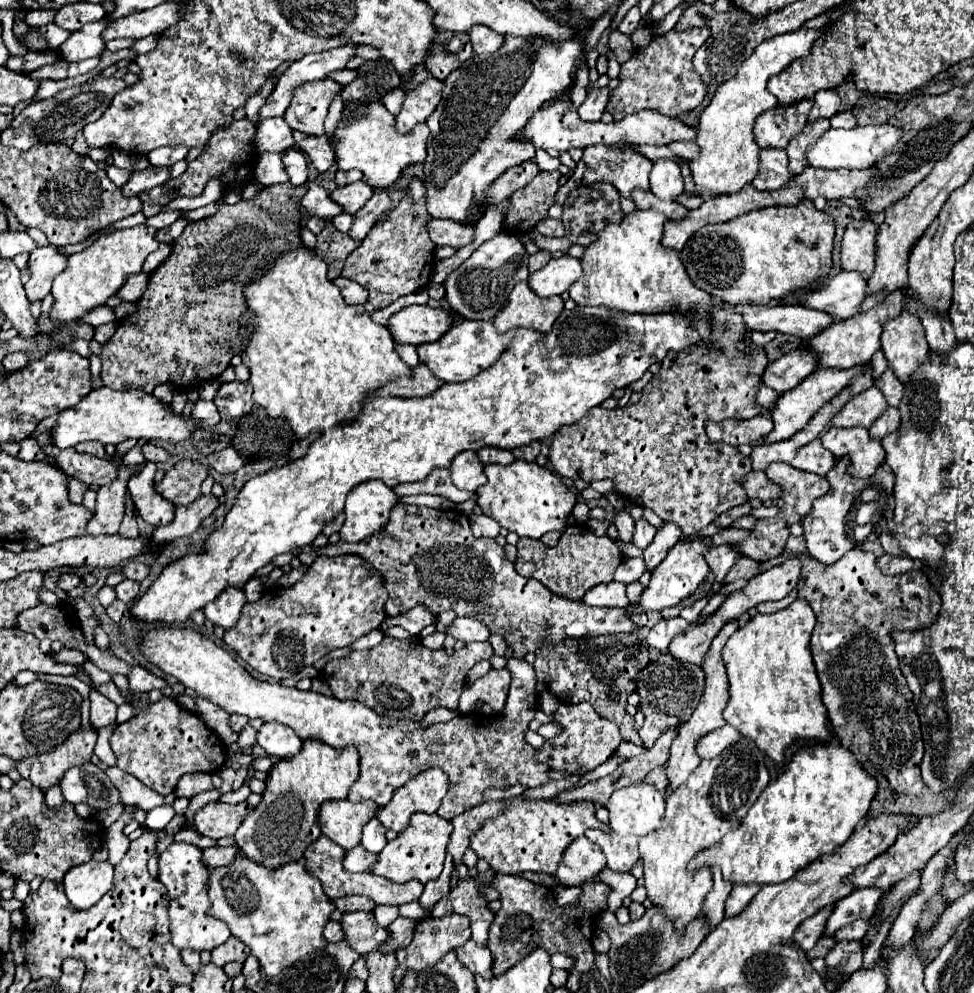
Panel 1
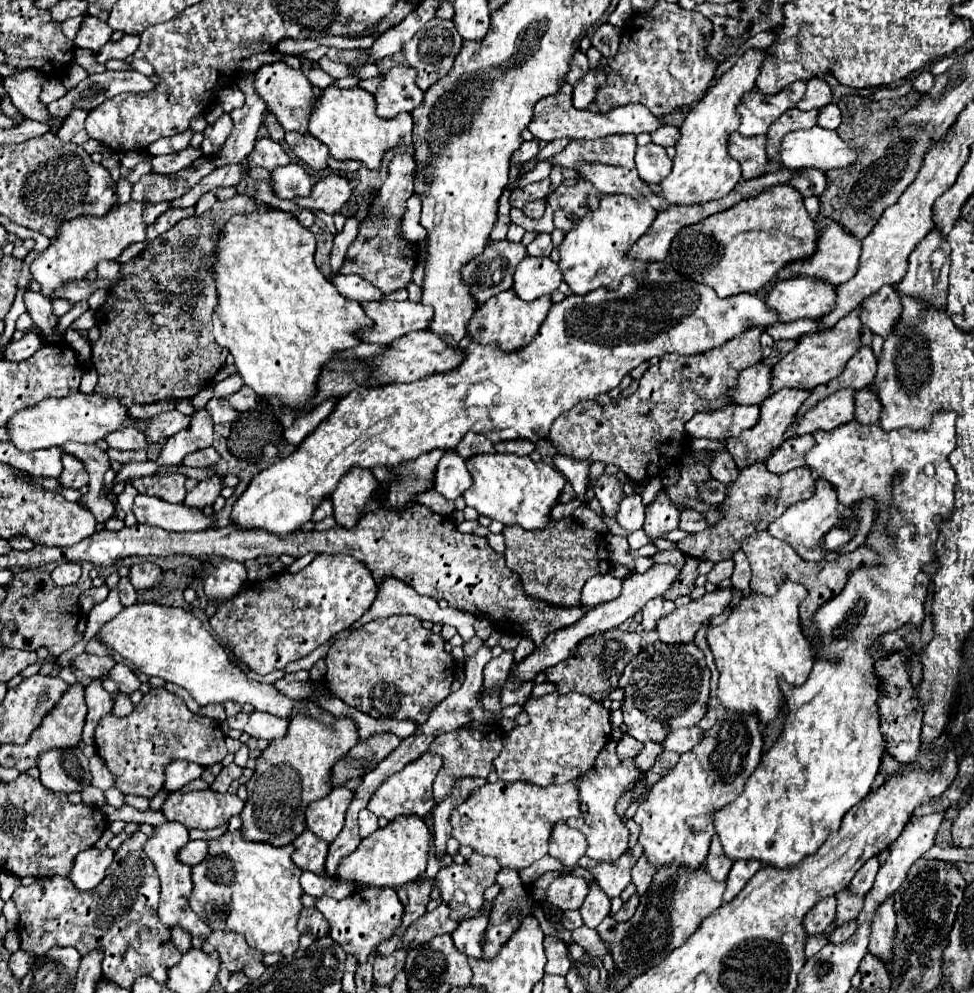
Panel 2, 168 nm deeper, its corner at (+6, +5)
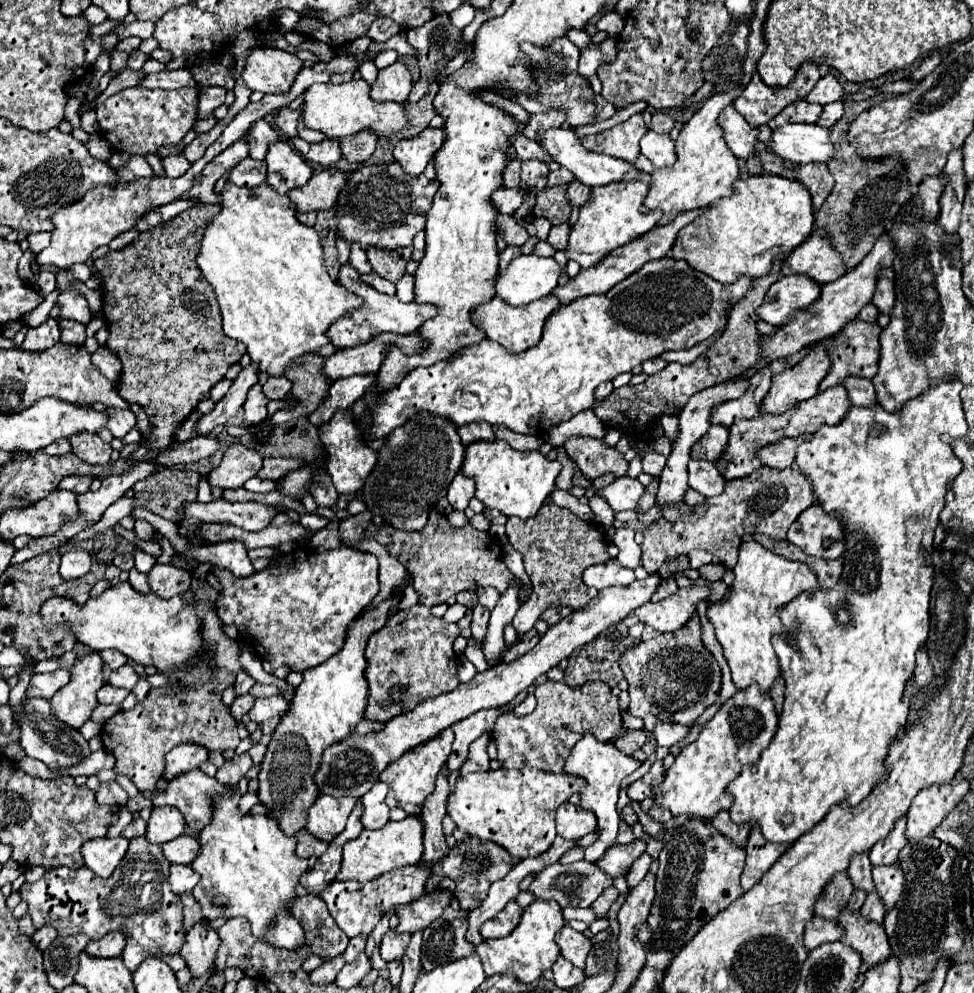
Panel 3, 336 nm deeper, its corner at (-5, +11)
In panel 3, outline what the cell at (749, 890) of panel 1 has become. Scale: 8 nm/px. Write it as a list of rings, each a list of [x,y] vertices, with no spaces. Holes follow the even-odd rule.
[[[752,829],[746,845],[746,867],[740,879],[740,885],[744,891],[752,889],[756,881],[762,879],[762,875],[776,863],[776,859],[788,849],[788,845],[776,845],[770,841],[764,841],[760,837],[758,829]]]

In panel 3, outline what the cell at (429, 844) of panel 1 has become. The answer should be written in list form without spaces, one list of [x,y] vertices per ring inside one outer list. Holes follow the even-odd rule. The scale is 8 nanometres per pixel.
[[[406,817],[404,821],[388,821],[382,829],[368,831],[344,845],[344,859],[342,859],[342,869],[338,873],[338,881],[372,881],[374,877],[382,877],[384,873],[398,869],[398,867],[408,867],[408,865],[418,865],[422,855],[424,855],[424,825],[418,817]]]

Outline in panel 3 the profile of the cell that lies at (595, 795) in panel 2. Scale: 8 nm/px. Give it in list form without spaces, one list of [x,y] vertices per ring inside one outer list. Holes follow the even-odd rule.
[[[584,735],[572,749],[570,757],[566,759],[566,773],[570,775],[578,775],[582,777],[588,787],[582,791],[582,803],[580,807],[582,809],[588,809],[592,811],[596,817],[598,817],[598,831],[608,831],[608,837],[598,837],[586,851],[584,851],[584,859],[586,861],[596,861],[602,857],[602,853],[606,853],[612,845],[616,845],[616,839],[618,839],[618,831],[620,831],[620,823],[622,823],[622,817],[616,809],[616,803],[618,803],[618,793],[620,793],[620,785],[622,785],[622,779],[630,773],[634,773],[636,769],[640,767],[640,761],[636,761],[634,757],[628,757],[624,755],[622,751],[618,751],[610,741],[608,743],[598,743],[592,735]]]

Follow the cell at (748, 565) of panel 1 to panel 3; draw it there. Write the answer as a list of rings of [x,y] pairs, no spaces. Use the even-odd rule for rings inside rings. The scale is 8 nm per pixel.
[[[710,563],[710,565],[700,567],[700,577],[702,577],[702,579],[708,579],[708,581],[718,581],[718,579],[722,579],[724,571],[726,571],[724,565],[720,565],[720,563]]]

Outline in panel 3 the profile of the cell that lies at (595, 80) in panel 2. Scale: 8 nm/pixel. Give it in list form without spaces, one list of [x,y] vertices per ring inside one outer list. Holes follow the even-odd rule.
[[[606,39],[600,45],[590,43],[590,47],[582,51],[578,73],[588,79],[588,83],[594,89],[594,93],[602,91],[602,83],[600,83],[600,79],[596,75],[598,67],[604,65],[604,63],[610,63],[612,59],[616,59],[616,41],[614,39]]]

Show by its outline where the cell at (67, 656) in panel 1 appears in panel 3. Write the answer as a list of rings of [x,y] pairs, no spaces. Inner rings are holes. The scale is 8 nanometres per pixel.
[[[112,649],[112,651],[104,651],[104,653],[98,653],[98,655],[102,657],[104,665],[108,665],[110,669],[118,669],[118,667],[122,667],[122,665],[128,661],[128,657],[126,657],[124,653],[116,651],[116,649]]]

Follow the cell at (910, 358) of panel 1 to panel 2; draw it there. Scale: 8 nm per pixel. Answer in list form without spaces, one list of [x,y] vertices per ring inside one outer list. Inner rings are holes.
[[[891,285],[881,287],[875,295],[867,297],[861,303],[861,321],[873,333],[885,337],[893,329],[893,323],[899,319],[901,299]]]

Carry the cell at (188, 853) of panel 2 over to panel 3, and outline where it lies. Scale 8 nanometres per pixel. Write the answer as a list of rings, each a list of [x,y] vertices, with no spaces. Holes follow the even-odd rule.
[[[182,835],[182,837],[176,837],[174,841],[164,843],[162,851],[170,863],[190,865],[200,853],[200,841],[196,841],[196,837],[192,835]]]

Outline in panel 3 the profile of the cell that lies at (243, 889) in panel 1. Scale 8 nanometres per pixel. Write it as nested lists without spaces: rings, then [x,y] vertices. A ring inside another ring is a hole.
[[[238,789],[236,793],[226,793],[224,797],[216,797],[214,819],[198,835],[202,849],[196,861],[192,861],[192,869],[198,871],[202,879],[192,889],[192,895],[200,903],[202,915],[206,919],[220,919],[220,917],[230,919],[240,915],[248,919],[252,927],[252,935],[256,939],[262,939],[272,947],[298,949],[304,945],[304,929],[300,921],[292,917],[290,903],[292,899],[296,899],[296,887],[300,883],[300,875],[308,869],[308,861],[296,855],[296,839],[286,837],[274,819],[266,815],[242,815],[238,811],[238,801],[240,801]]]

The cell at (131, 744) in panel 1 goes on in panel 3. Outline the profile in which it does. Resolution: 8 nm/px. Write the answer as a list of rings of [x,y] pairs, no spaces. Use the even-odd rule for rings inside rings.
[[[190,591],[184,593],[184,599],[194,603],[198,617],[204,621],[204,637],[216,649],[216,657],[214,657],[216,677],[210,681],[208,673],[202,667],[192,669],[190,673],[174,671],[168,675],[170,683],[166,687],[150,689],[148,697],[140,701],[136,707],[128,711],[120,711],[114,717],[110,717],[102,725],[102,733],[100,733],[104,747],[116,757],[114,771],[118,775],[126,775],[140,789],[140,793],[156,789],[158,779],[164,775],[164,761],[166,761],[164,757],[172,747],[184,745],[184,743],[196,743],[206,747],[208,751],[224,753],[226,749],[236,749],[240,743],[236,721],[230,709],[220,699],[222,691],[234,683],[236,673],[240,671],[238,641],[232,641],[230,637],[224,635],[222,623],[210,605],[206,603],[198,605]]]

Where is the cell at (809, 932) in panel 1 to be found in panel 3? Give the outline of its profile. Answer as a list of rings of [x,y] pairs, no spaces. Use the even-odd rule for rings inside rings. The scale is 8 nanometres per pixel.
[[[846,873],[834,875],[834,879],[828,883],[828,887],[824,889],[824,893],[820,895],[820,899],[816,903],[816,915],[836,921],[840,917],[840,913],[848,907],[848,899],[850,899],[852,891],[854,891],[854,887]]]

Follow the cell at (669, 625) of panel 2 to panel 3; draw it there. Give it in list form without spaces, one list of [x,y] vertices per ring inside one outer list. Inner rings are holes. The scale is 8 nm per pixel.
[[[688,587],[678,589],[676,595],[660,601],[660,603],[644,603],[634,611],[634,615],[654,629],[668,633],[674,629],[682,629],[692,615],[696,615],[696,607],[700,601],[710,603],[712,589],[710,587]]]

